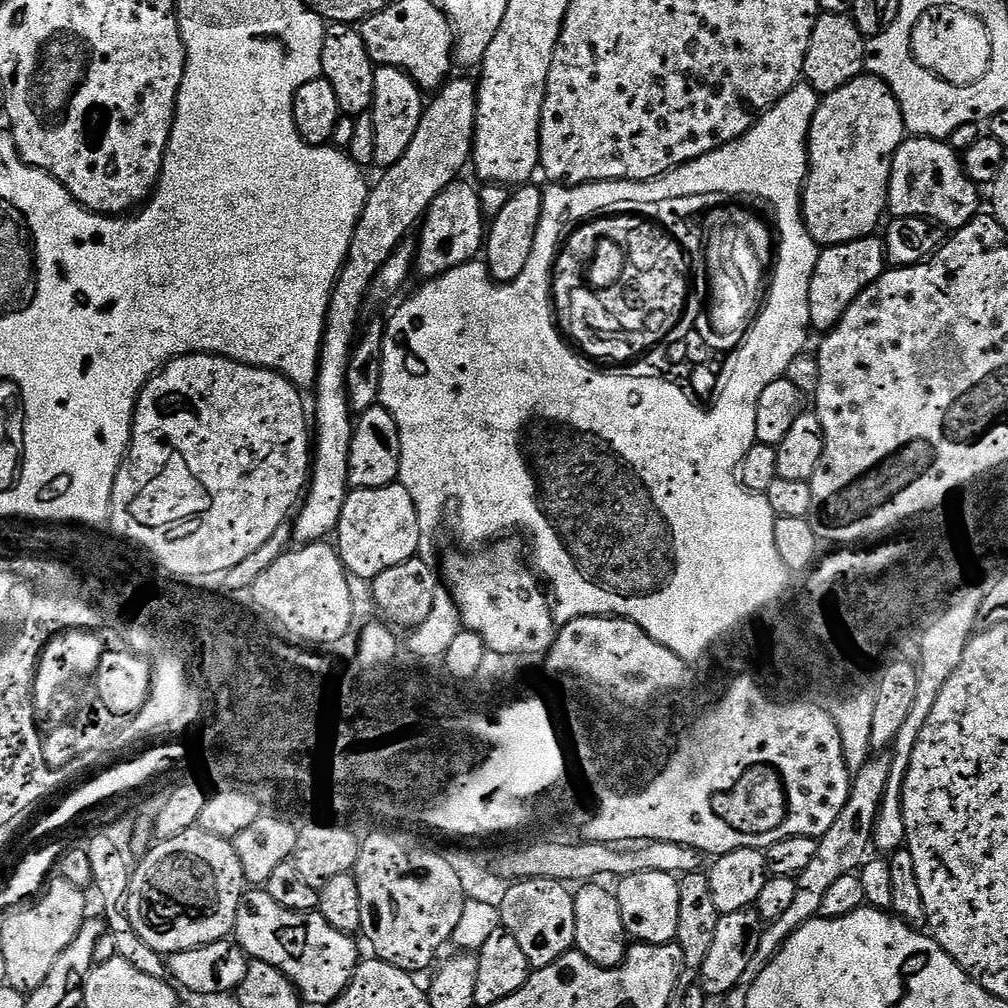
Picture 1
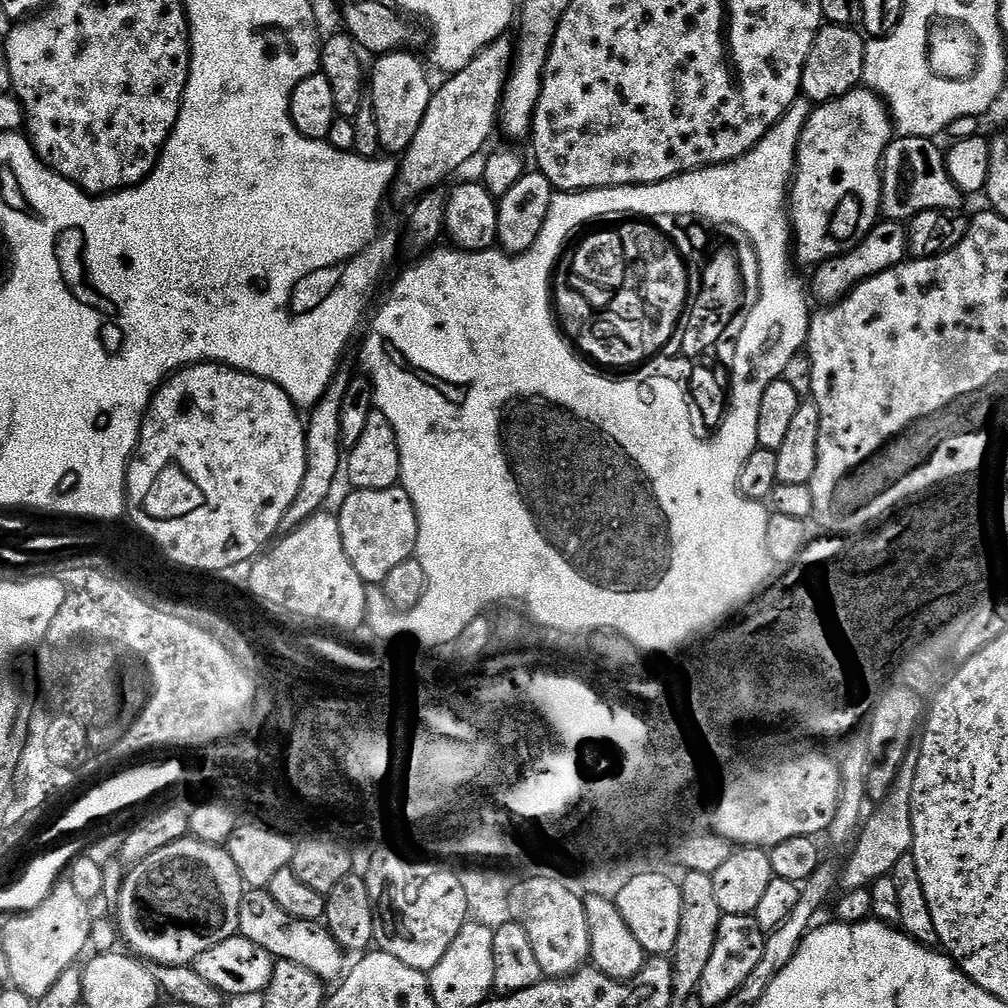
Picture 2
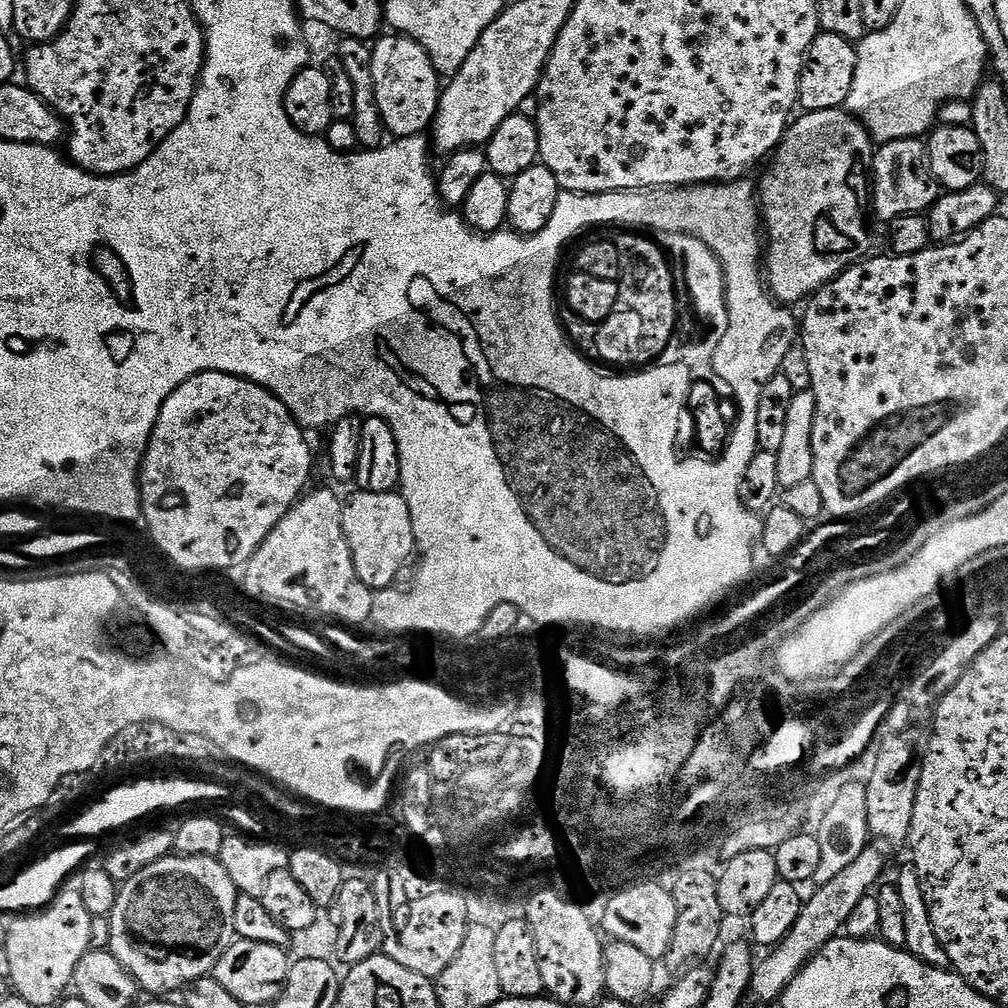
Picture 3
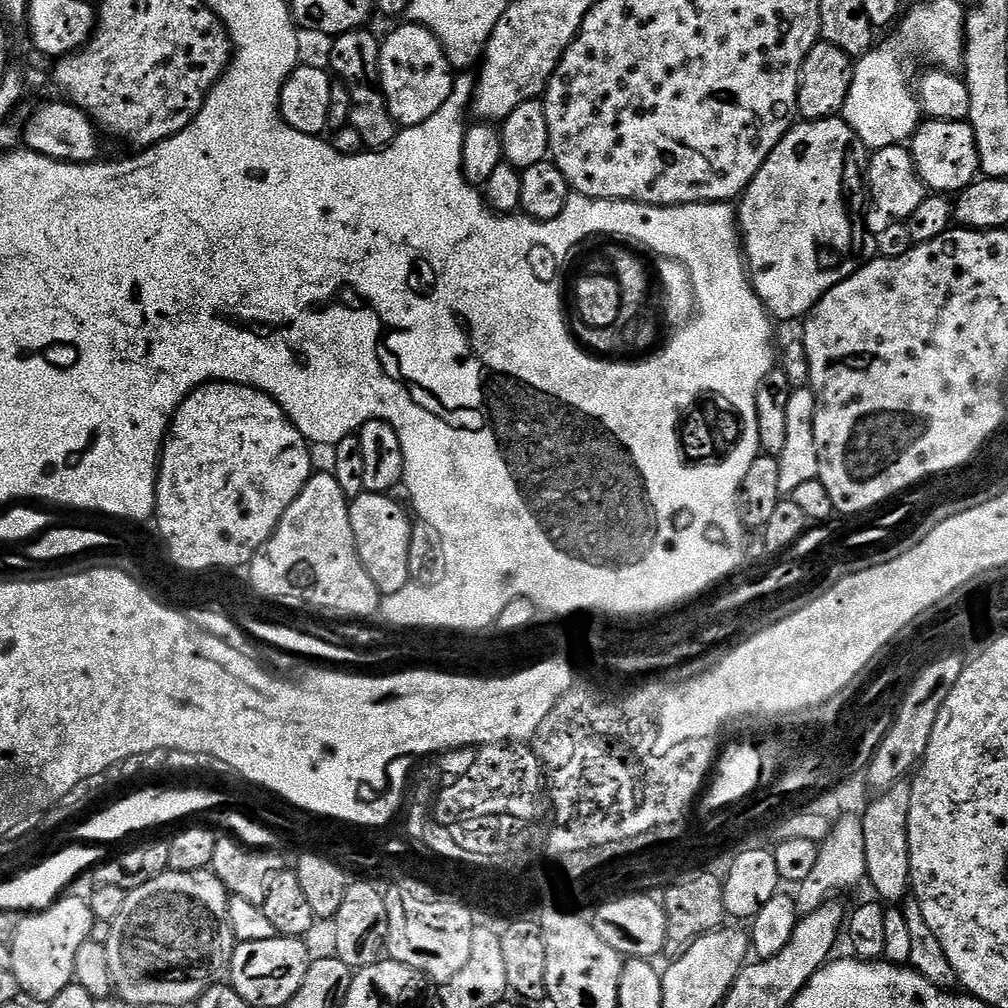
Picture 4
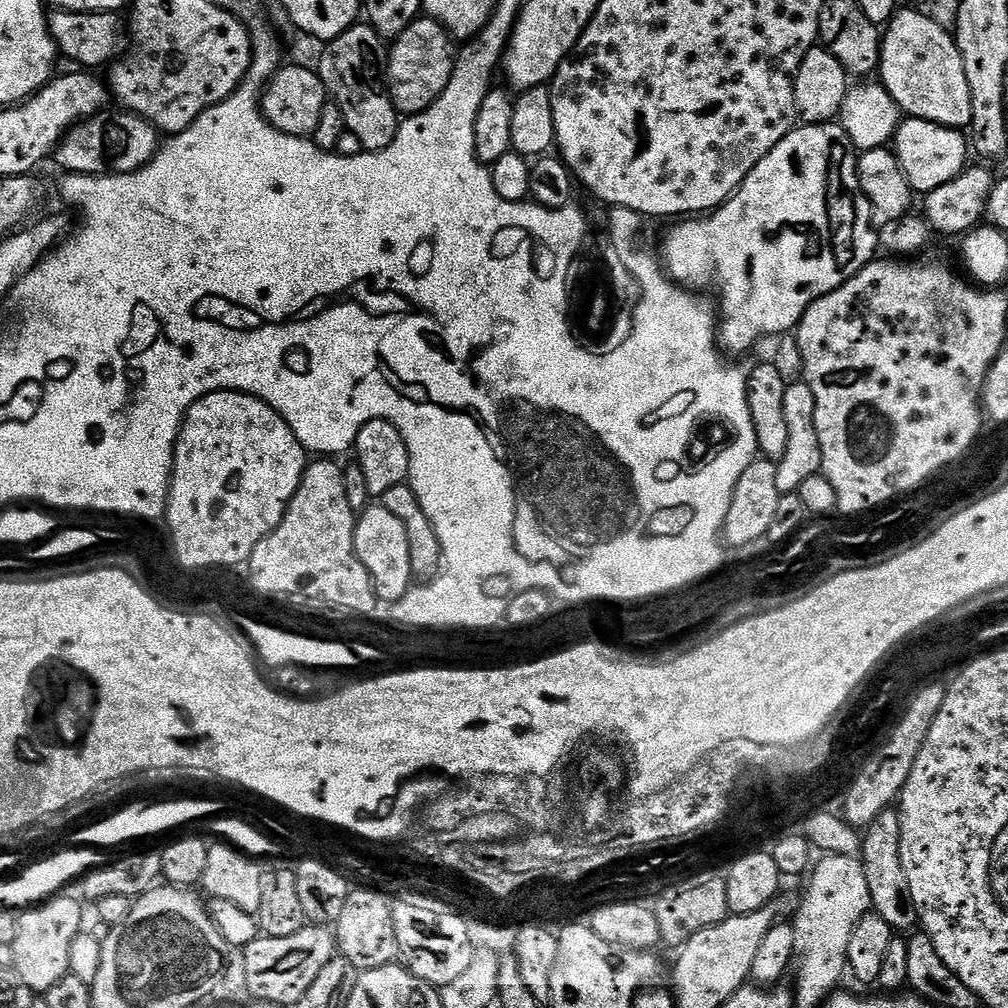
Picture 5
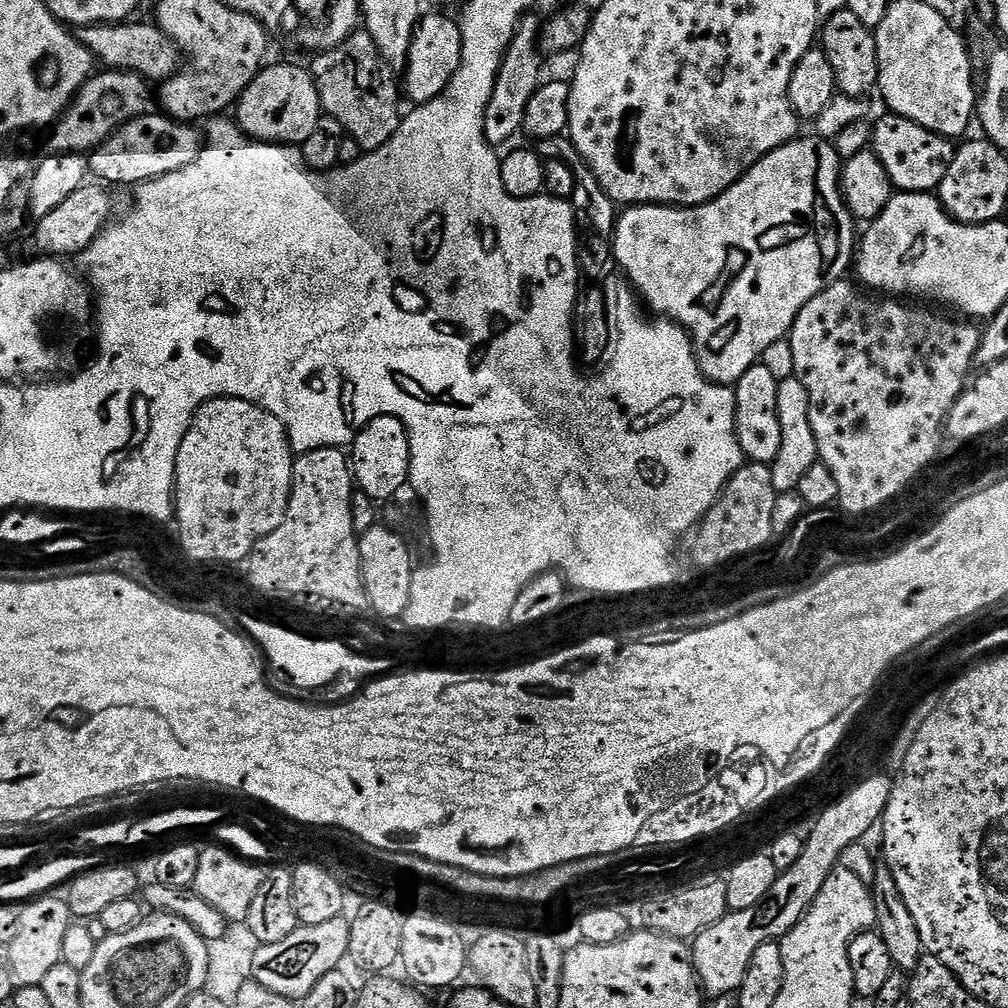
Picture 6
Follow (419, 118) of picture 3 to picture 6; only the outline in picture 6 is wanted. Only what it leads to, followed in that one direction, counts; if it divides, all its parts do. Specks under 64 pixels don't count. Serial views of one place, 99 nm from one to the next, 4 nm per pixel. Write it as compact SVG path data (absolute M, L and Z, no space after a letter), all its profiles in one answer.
M440 12L421 15L420 23L410 46L408 65L402 73L402 92L405 97L412 99L413 105L425 104L442 94L454 78L462 58L462 34L459 23L455 19L443 16Z

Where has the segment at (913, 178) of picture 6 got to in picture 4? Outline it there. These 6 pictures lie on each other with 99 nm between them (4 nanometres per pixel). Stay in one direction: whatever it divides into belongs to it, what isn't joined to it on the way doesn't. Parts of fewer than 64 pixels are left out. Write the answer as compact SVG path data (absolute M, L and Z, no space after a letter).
M925 119L910 141L912 161L925 189L936 194L959 194L981 175L978 142L972 125L963 120Z

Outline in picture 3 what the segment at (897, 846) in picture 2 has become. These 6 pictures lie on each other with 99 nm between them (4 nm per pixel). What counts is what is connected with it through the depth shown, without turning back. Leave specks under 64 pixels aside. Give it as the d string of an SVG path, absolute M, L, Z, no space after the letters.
M869 846L858 854L858 858L842 874L835 878L830 878L830 882L819 885L816 893L805 899L804 908L798 914L798 922L786 934L786 938L781 944L767 953L764 961L757 963L752 970L751 995L757 996L764 1003L764 1006L771 1005L773 1000L784 993L786 986L790 984L806 967L808 963L816 957L822 946L829 944L831 940L843 933L846 926L846 918L854 911L854 906L862 902L881 883L880 875L884 872L884 856L879 852L881 849L876 846Z

